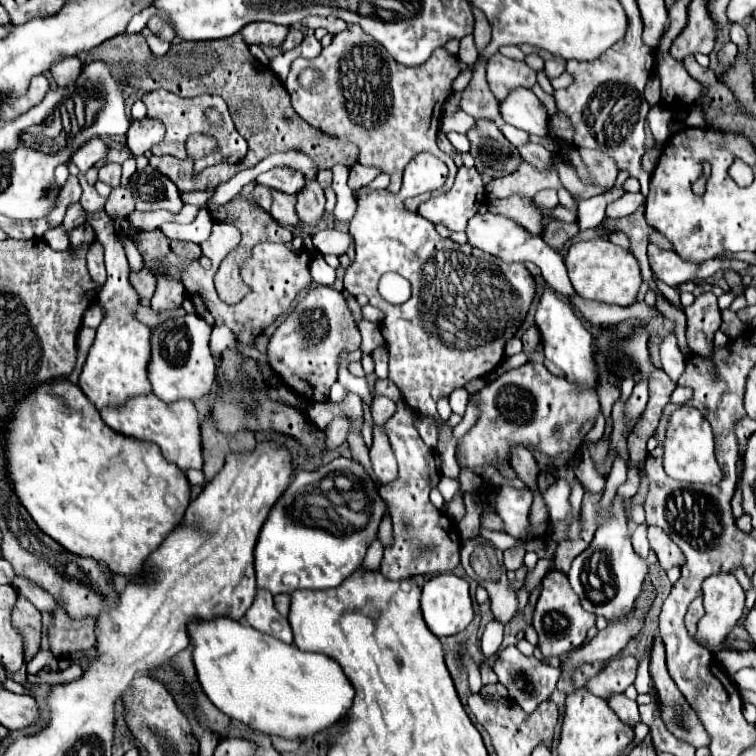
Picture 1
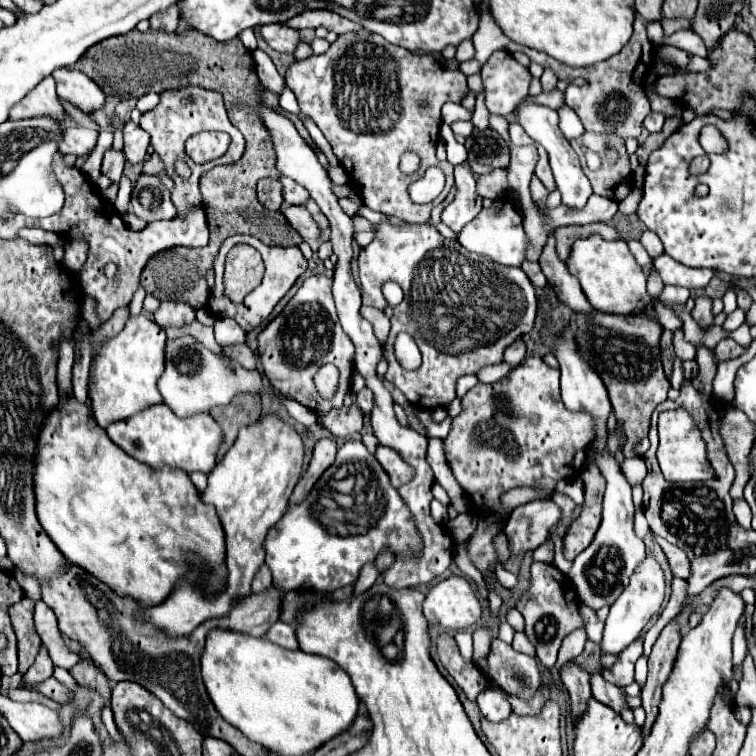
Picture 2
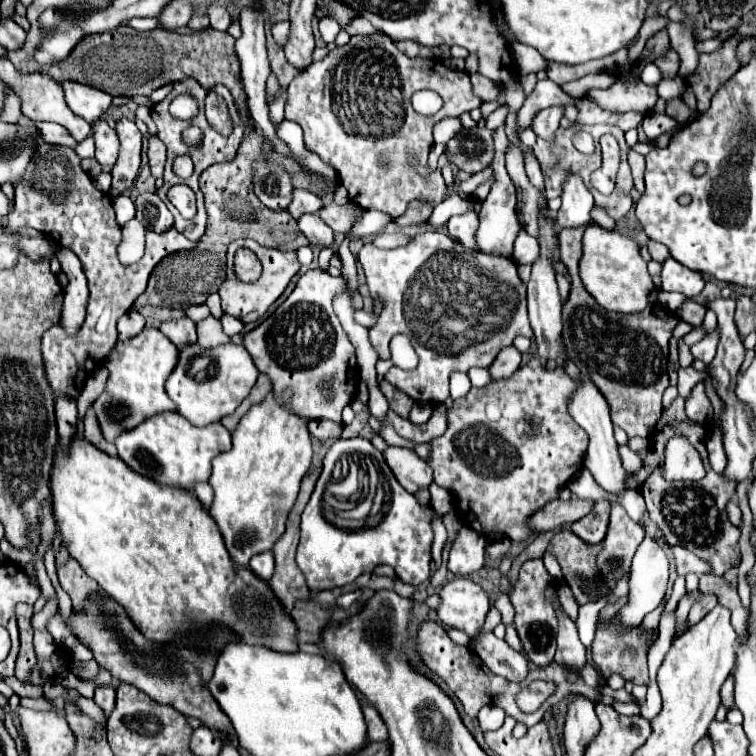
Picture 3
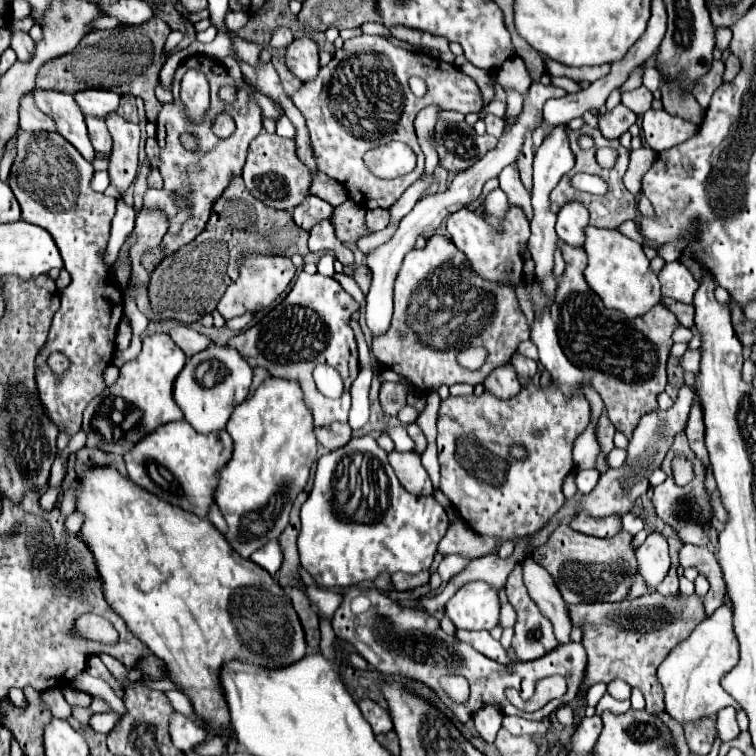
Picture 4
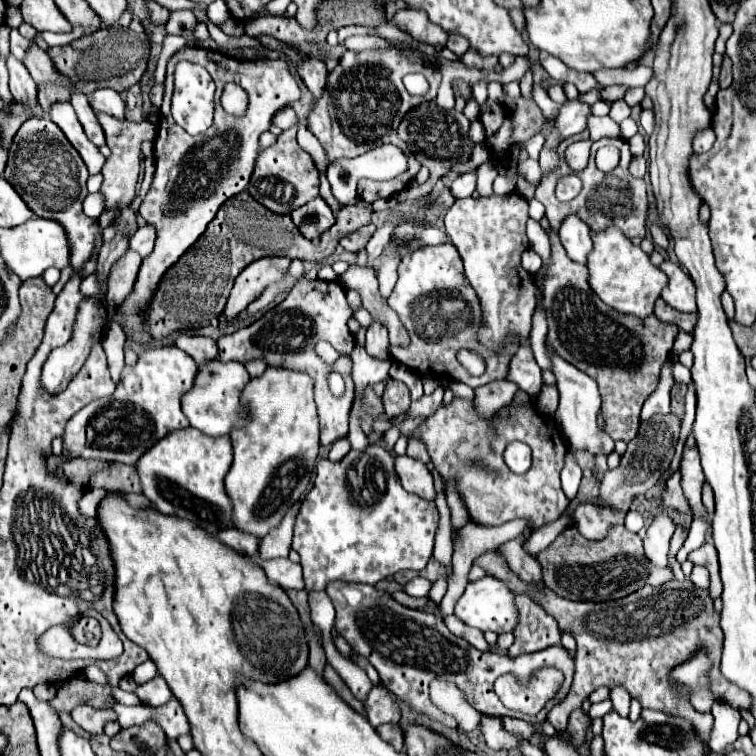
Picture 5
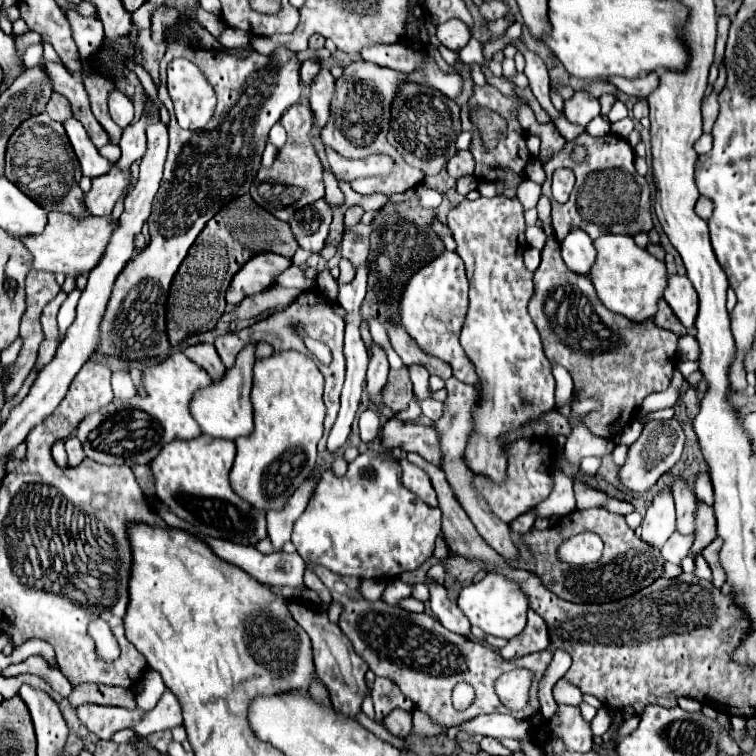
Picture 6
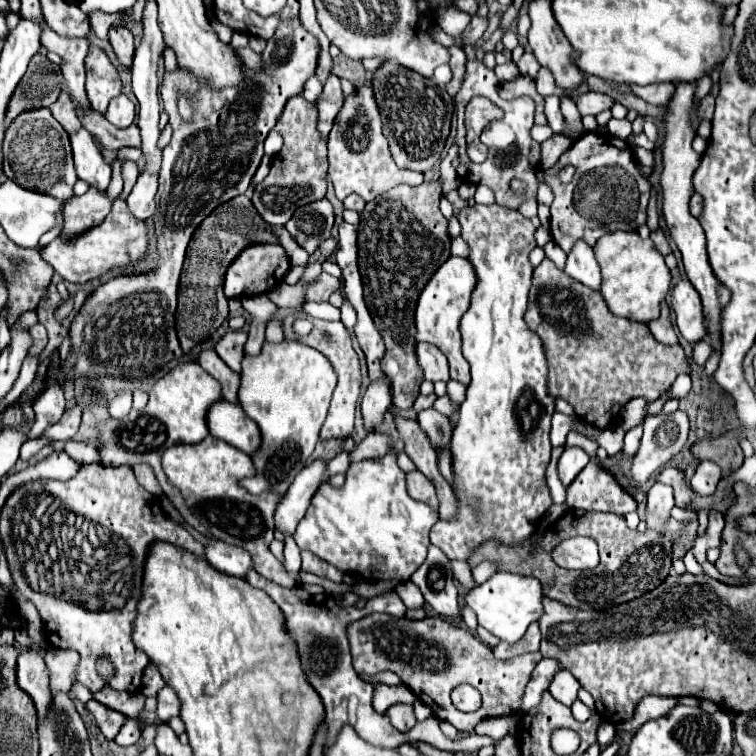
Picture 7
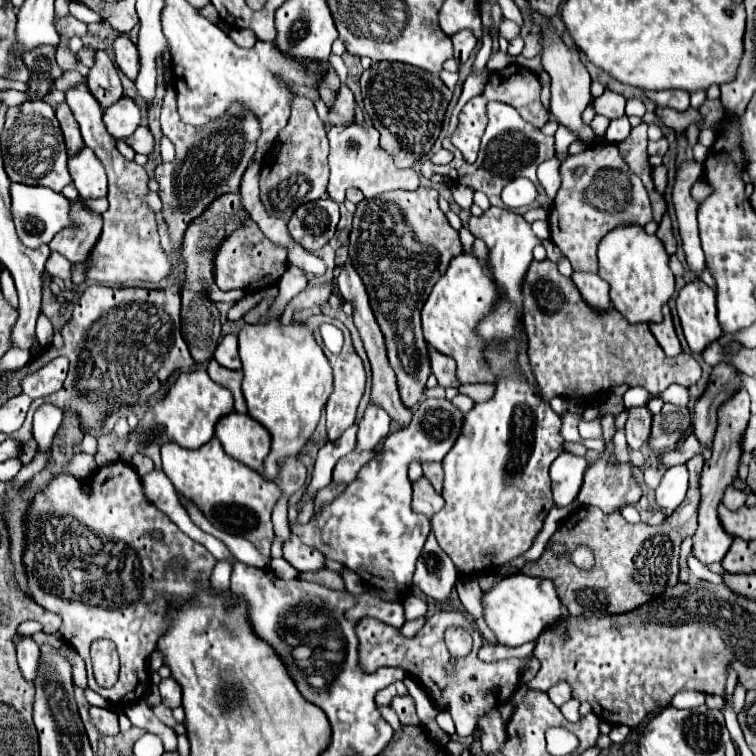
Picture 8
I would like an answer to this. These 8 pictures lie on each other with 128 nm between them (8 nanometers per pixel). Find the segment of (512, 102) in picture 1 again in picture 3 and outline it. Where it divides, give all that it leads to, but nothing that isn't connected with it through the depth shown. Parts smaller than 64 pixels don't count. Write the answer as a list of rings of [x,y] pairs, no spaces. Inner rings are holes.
[[[552,106],[552,108],[546,108],[542,110],[534,122],[532,122],[532,130],[544,138],[544,140],[552,140],[554,136],[554,130],[560,126],[560,120],[564,116],[564,106]],[[570,176],[564,182],[564,194],[562,194],[562,206],[558,210],[558,226],[560,228],[578,228],[588,222],[590,210],[592,210],[592,194],[584,186],[580,176]]]

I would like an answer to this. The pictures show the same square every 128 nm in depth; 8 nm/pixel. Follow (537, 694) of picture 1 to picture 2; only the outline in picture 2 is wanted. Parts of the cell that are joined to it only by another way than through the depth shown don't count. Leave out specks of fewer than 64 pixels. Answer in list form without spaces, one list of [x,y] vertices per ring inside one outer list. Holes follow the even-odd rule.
[[[584,628],[576,629],[569,634],[562,642],[556,662],[557,669],[560,669],[568,661],[580,655],[587,641],[587,635]],[[498,638],[492,640],[488,654],[488,676],[504,692],[524,700],[532,698],[542,684],[536,658],[516,652],[510,644]]]

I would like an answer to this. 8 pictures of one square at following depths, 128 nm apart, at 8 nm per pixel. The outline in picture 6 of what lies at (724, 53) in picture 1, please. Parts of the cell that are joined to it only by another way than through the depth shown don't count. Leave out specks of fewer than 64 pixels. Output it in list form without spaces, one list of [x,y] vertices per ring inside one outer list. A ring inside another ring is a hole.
[[[646,74],[642,78],[608,78],[608,82],[612,82],[616,88],[620,88],[622,92],[626,92],[628,96],[636,96],[636,98],[646,98],[650,96],[650,90],[654,90],[654,86],[658,84],[658,74]]]

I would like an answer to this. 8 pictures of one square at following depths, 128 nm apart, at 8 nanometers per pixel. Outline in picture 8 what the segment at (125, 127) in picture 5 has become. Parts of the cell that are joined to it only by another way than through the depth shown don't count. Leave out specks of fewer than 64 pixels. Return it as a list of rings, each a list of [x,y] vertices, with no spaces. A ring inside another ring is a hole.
[[[102,50],[96,52],[96,64],[90,68],[88,88],[102,108],[108,108],[118,98],[122,98],[122,84],[118,70],[114,62],[108,58],[108,54]],[[72,202],[72,216],[74,222],[78,222],[78,230],[62,230],[48,246],[52,252],[66,256],[70,262],[86,262],[90,250],[100,238],[102,218],[78,202]]]

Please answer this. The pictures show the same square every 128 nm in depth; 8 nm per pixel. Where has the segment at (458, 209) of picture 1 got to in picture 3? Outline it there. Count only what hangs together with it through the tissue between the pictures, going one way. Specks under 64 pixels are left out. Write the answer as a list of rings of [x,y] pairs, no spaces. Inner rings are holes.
[[[470,210],[468,214],[462,214],[462,216],[452,216],[448,220],[448,232],[450,232],[450,238],[458,240],[462,246],[470,248],[470,250],[478,250],[478,244],[476,244],[476,230],[478,230],[478,216],[474,210]]]

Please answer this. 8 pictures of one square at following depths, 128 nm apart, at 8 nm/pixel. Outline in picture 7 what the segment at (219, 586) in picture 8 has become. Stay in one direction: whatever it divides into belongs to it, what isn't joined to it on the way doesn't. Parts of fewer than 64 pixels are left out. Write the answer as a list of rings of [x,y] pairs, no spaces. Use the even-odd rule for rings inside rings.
[[[210,538],[210,546],[206,546],[206,560],[228,576],[244,576],[252,568],[250,554],[239,546],[224,544],[220,540]]]

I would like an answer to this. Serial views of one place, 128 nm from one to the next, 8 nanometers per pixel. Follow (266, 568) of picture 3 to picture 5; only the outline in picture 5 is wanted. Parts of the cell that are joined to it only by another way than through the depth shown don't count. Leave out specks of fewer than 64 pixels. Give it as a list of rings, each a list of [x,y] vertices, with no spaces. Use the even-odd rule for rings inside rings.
[[[296,502],[286,512],[286,518],[282,518],[278,528],[270,530],[270,534],[266,534],[266,538],[260,540],[260,550],[258,550],[260,558],[286,558],[288,556],[290,544],[292,544],[292,526],[298,512],[300,512],[300,502]]]

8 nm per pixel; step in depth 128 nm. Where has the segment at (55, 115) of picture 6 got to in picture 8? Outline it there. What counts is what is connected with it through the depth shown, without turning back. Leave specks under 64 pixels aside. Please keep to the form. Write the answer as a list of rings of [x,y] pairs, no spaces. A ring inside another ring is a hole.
[[[66,104],[56,106],[56,118],[58,118],[60,128],[62,128],[62,134],[64,134],[68,156],[72,156],[72,154],[76,154],[84,146],[82,136],[80,136],[80,130],[78,130],[78,124],[76,124],[76,120],[74,120],[74,116],[68,110]]]

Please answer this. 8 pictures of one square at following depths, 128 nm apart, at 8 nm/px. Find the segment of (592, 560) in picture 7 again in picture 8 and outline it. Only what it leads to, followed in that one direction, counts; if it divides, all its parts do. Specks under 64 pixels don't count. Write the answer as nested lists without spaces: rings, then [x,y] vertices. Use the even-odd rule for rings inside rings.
[[[576,548],[576,550],[570,554],[570,558],[574,558],[574,564],[580,566],[580,568],[590,568],[590,566],[594,566],[594,562],[592,562],[592,552],[590,552],[588,548]]]

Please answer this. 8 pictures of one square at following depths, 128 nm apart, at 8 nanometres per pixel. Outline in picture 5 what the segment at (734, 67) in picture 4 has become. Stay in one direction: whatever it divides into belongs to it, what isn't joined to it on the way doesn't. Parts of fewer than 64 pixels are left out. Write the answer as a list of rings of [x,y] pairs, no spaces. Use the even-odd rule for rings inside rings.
[[[724,56],[718,84],[720,84],[720,88],[728,88],[728,86],[732,84],[732,64],[730,64],[730,58],[728,58],[728,56]]]

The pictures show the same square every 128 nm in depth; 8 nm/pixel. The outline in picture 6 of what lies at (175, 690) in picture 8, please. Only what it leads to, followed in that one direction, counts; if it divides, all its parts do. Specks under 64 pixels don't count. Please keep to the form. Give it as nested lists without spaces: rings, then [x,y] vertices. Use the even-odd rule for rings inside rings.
[[[166,690],[158,704],[154,706],[154,710],[150,710],[136,726],[136,734],[140,738],[152,734],[152,732],[160,732],[160,730],[172,730],[174,726],[180,726],[182,724],[182,708],[180,708],[180,702],[176,700],[176,696]]]

